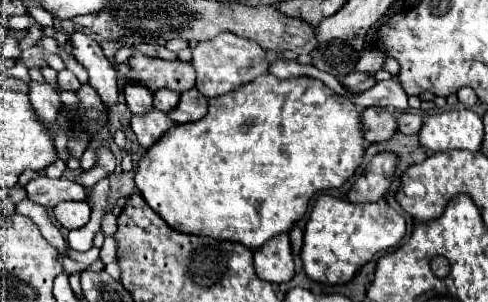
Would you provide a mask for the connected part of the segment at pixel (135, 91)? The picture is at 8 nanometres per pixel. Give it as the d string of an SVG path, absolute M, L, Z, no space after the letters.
M137 81L125 85L125 99L133 115L143 115L153 109L153 93Z

